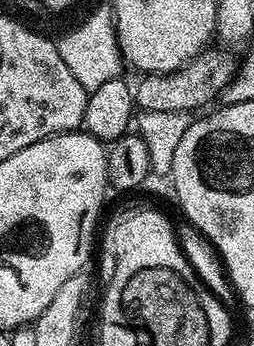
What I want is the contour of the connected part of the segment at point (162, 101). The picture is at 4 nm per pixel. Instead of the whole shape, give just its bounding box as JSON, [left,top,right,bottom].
[134,47,238,113]

